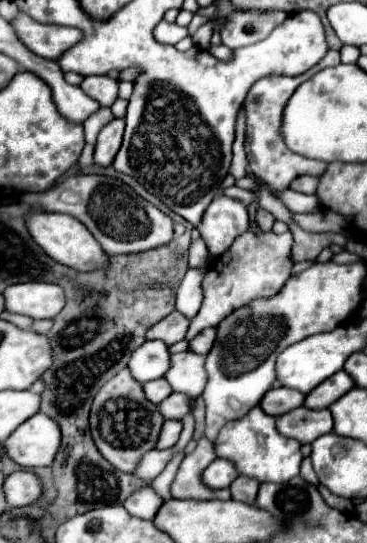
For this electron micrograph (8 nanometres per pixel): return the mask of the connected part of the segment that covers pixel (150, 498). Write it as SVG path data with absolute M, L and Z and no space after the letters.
M148 485L140 491L136 491L134 495L130 495L124 503L126 511L130 511L132 515L136 517L142 517L142 519L154 519L158 509L162 507L162 499L154 493L154 489Z

